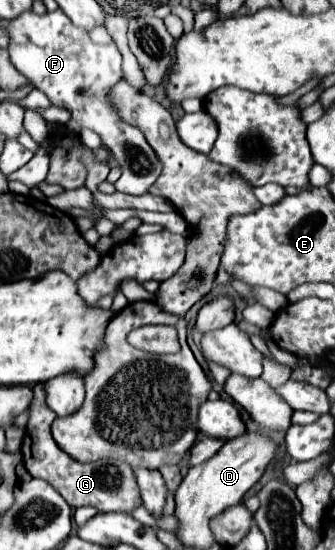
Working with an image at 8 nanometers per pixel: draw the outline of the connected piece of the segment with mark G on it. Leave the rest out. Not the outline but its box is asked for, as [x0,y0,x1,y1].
[22,383,142,513]

